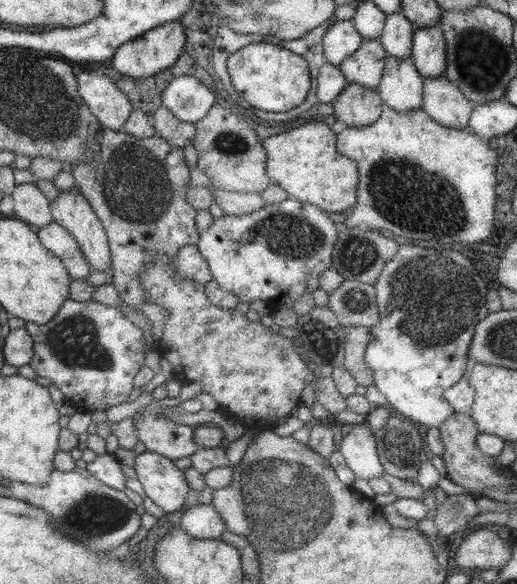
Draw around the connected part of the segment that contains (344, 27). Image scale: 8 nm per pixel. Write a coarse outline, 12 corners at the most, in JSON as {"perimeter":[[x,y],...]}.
{"perimeter":[[353,19],[334,21],[322,39],[340,65],[364,43]]}

